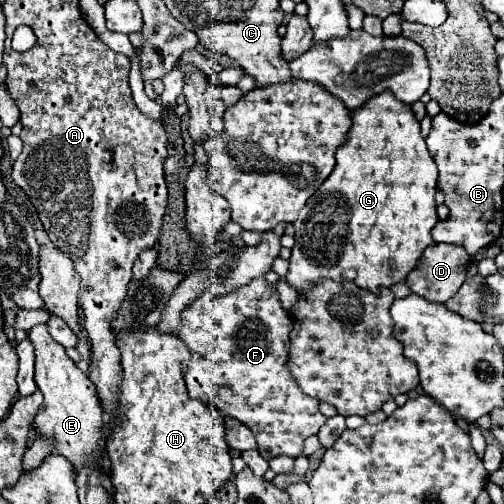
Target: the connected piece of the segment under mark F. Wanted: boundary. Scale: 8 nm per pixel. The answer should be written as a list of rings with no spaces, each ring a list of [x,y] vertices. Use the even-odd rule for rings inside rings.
[[[253,278],[247,288],[237,288],[237,292],[231,292],[227,296],[213,296],[211,292],[205,292],[201,298],[193,300],[189,308],[185,308],[181,322],[183,326],[179,328],[179,338],[191,350],[191,362],[185,374],[189,396],[209,404],[221,416],[235,418],[249,426],[257,438],[259,454],[265,460],[281,454],[297,458],[303,452],[305,438],[317,434],[327,418],[319,412],[319,400],[303,394],[297,382],[289,376],[287,354],[293,320],[283,310],[277,288],[269,286],[265,278]]]

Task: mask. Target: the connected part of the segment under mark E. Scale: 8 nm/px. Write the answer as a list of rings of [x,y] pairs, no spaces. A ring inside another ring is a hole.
[[[45,324],[33,326],[29,330],[29,338],[35,346],[35,384],[37,390],[41,390],[43,394],[43,404],[35,414],[35,422],[33,422],[33,430],[37,432],[37,438],[53,440],[55,442],[53,454],[65,456],[71,462],[73,472],[77,472],[77,468],[81,468],[85,460],[97,460],[97,464],[103,464],[105,448],[101,440],[103,440],[105,424],[103,424],[103,408],[95,384],[65,354],[65,348],[51,338]]]

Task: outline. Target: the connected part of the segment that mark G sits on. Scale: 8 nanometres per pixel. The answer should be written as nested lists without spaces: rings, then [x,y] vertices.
[[[383,92],[381,96],[373,96],[371,100],[367,100],[361,108],[353,110],[351,112],[351,120],[353,120],[353,126],[351,126],[351,132],[349,132],[349,140],[337,148],[337,166],[335,170],[331,172],[331,176],[321,184],[321,188],[307,200],[305,208],[301,208],[297,220],[293,222],[295,226],[295,246],[293,246],[293,254],[289,258],[291,266],[289,266],[289,272],[287,272],[287,282],[291,284],[291,288],[295,290],[303,290],[303,288],[311,288],[313,282],[317,280],[325,280],[325,278],[331,278],[331,280],[337,280],[337,282],[353,282],[357,284],[359,288],[363,290],[369,290],[369,292],[379,292],[379,288],[391,288],[393,284],[397,282],[405,282],[407,280],[407,274],[417,266],[417,262],[421,260],[423,256],[423,250],[427,246],[433,246],[435,240],[431,236],[431,230],[435,228],[435,224],[439,222],[439,216],[437,216],[437,204],[435,204],[435,194],[437,194],[437,164],[433,162],[429,150],[427,150],[427,144],[421,136],[421,128],[419,128],[419,122],[415,120],[415,114],[411,110],[411,106],[399,102],[391,92]]]

